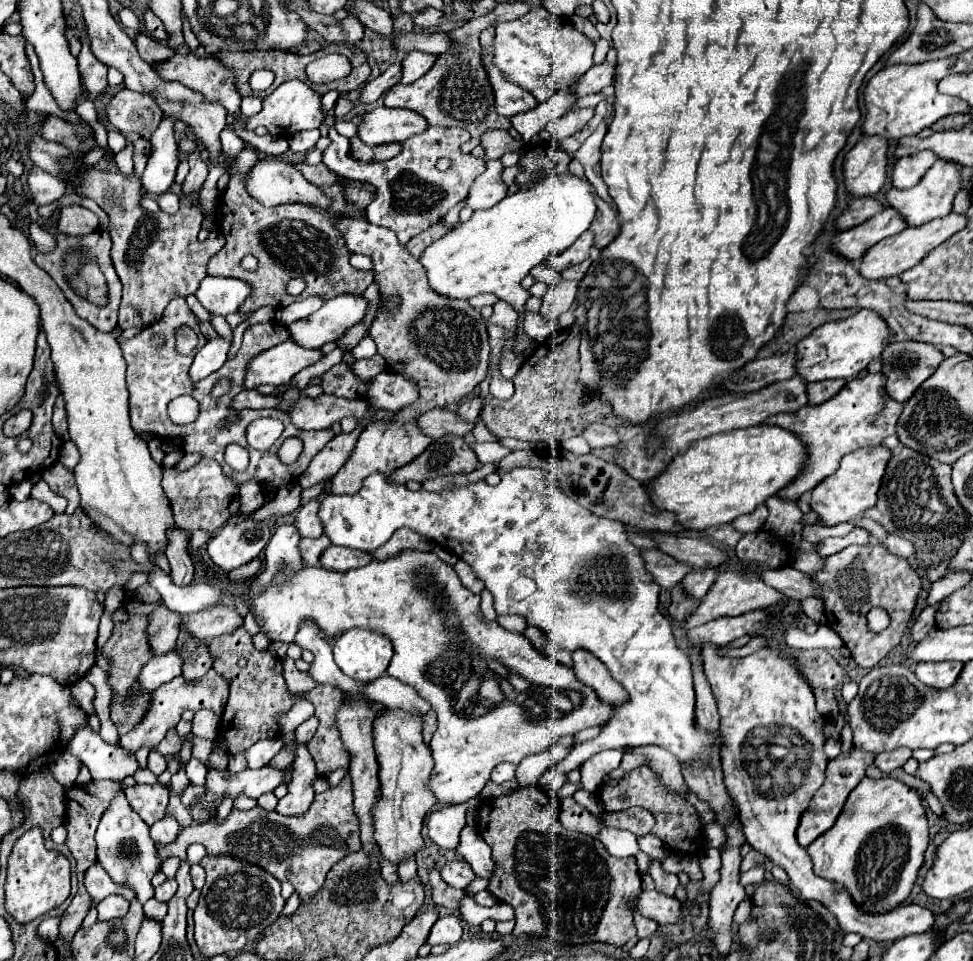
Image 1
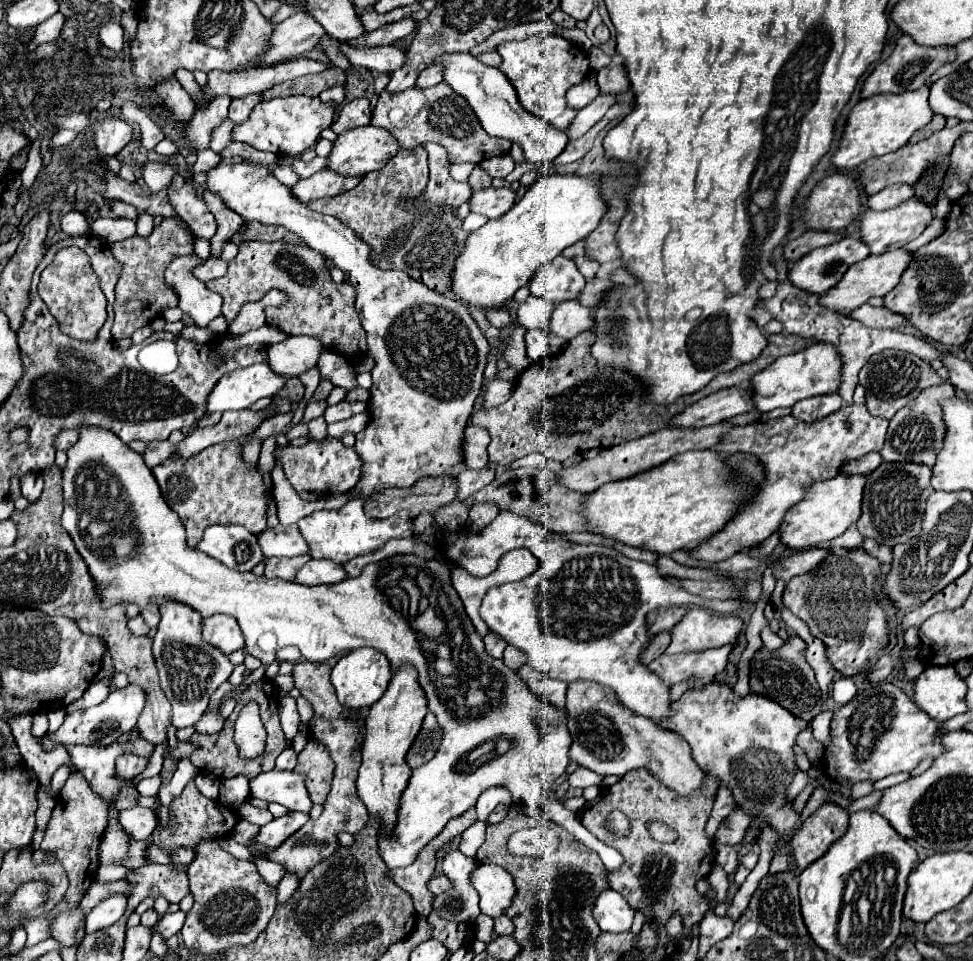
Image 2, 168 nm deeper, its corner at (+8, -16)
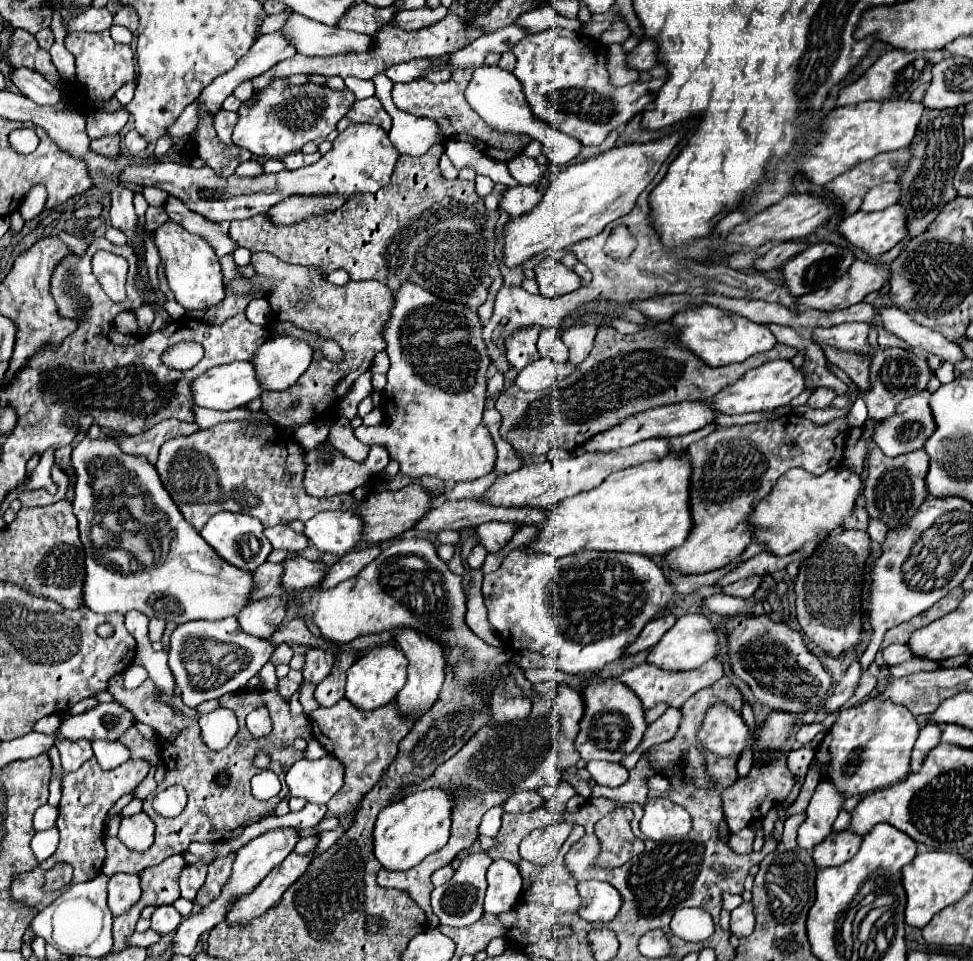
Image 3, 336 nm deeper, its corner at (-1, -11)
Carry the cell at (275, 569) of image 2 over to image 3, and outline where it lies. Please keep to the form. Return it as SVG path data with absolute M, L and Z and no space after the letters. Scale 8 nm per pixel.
M288 553L288 557L282 561L282 563L262 563L256 571L254 571L254 579L256 579L256 585L260 587L260 591L256 593L256 599L260 597L268 597L268 595L274 595L276 589L280 587L280 579L284 575L284 567L286 567L286 561L290 559L296 559L298 553Z

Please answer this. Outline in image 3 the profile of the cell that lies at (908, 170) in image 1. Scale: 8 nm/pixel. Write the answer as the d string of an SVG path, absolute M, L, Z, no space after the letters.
M882 183L880 187L874 187L872 191L868 191L868 195L864 197L860 209L866 211L866 213L882 211L882 209L898 203L900 197L902 197L900 183Z

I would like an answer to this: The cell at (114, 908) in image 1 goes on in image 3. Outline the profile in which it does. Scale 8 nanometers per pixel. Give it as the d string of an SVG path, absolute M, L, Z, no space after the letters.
M116 873L108 881L108 907L112 917L124 915L140 899L140 879L138 875Z

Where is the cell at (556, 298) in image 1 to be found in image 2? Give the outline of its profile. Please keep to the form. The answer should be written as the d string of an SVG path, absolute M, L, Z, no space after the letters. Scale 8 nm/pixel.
M529 330L525 334L525 346L527 346L527 356L533 360L533 362L539 362L543 358L549 356L549 342L547 342L547 336L541 332L541 330Z

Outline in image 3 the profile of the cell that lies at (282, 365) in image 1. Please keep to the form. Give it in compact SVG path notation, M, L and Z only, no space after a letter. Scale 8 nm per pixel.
M234 361L228 365L218 365L212 367L210 371L206 371L202 377L198 377L192 383L192 395L198 407L206 407L206 409L220 409L220 411L228 411L228 409L236 409L240 405L250 403L252 399L260 397L266 389L262 387L258 375L256 375L256 367L250 361Z

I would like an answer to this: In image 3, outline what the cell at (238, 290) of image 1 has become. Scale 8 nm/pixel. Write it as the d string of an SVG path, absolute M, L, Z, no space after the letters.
M168 221L160 229L154 231L154 241L160 251L160 257L166 265L166 279L168 287L174 295L174 299L186 309L186 311L200 311L216 307L224 301L224 283L222 283L222 271L218 263L218 255L200 239L198 235L190 235L180 225Z

